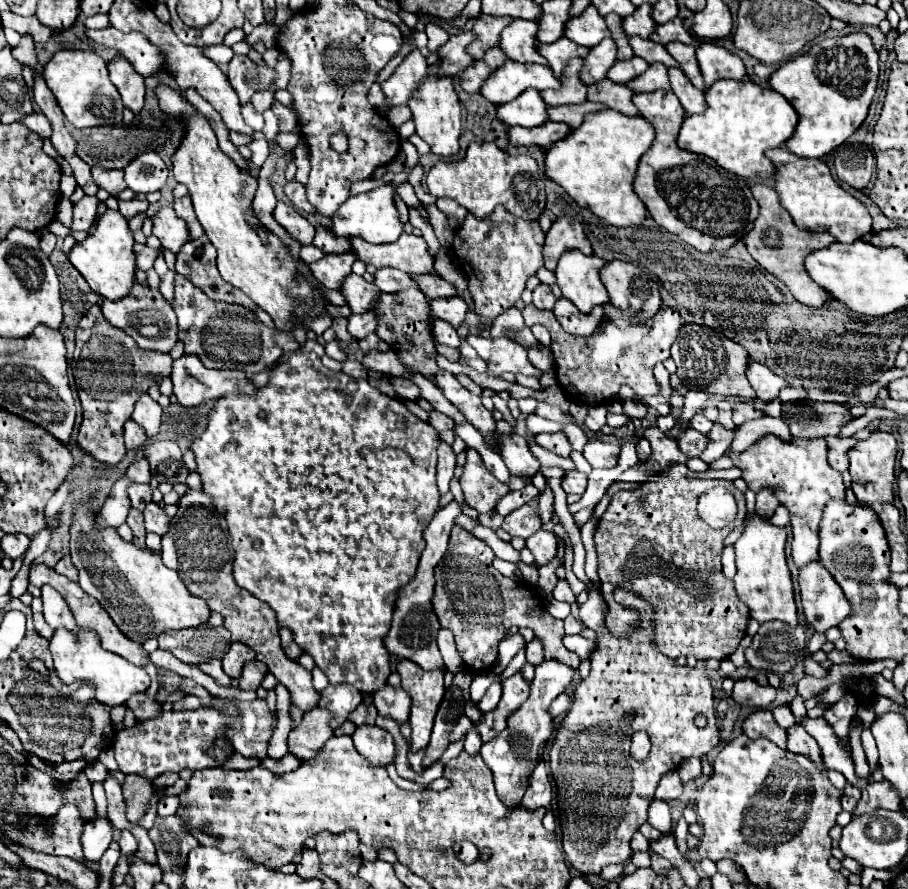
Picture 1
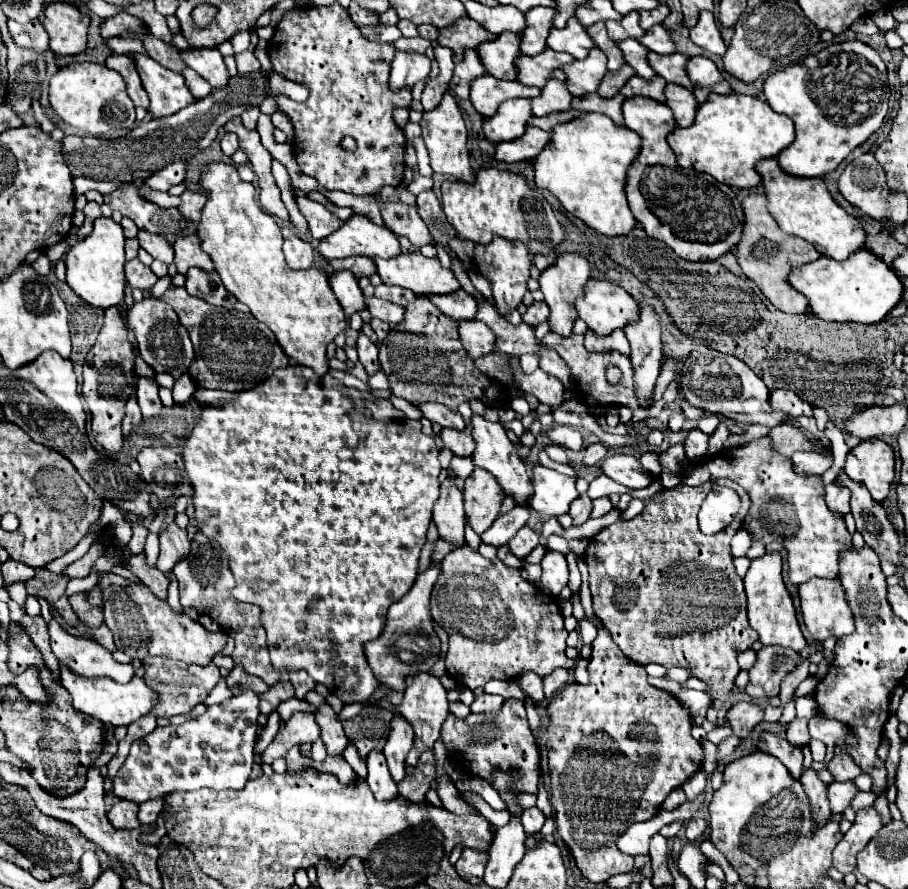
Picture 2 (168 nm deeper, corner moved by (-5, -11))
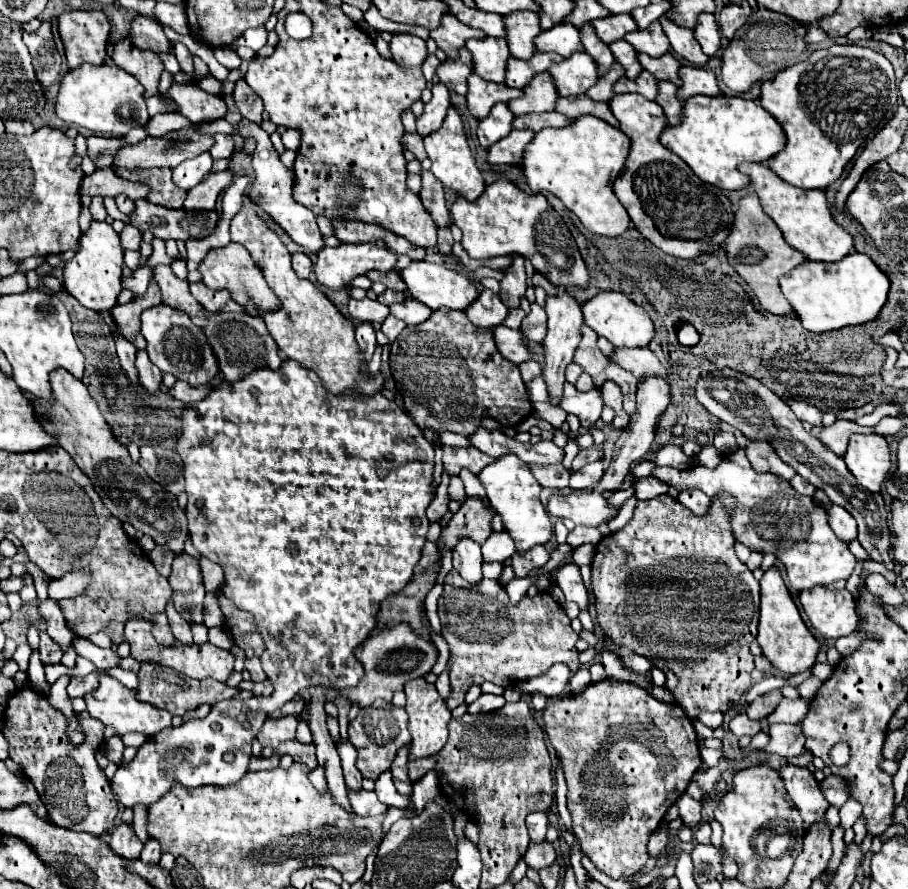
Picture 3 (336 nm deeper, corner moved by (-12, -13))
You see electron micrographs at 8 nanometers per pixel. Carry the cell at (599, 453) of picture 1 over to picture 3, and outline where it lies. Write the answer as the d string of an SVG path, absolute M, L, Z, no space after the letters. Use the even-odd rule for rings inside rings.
M654 477L636 479L632 485L636 487L636 499L640 499L640 501L648 501L648 499L668 493L668 487L662 481L656 481Z

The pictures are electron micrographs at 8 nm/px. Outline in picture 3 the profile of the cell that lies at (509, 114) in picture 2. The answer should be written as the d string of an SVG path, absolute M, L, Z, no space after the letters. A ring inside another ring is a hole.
M496 103L490 109L490 115L478 123L478 131L476 131L478 143L486 149L492 143L506 137L512 131L512 119L514 119L514 115L506 107L506 103Z

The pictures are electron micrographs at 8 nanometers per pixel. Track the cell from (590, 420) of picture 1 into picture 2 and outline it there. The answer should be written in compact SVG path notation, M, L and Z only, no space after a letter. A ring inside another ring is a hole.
M601 442L592 444L585 449L585 457L583 463L586 466L593 466L603 461L607 455L608 450L602 445Z

